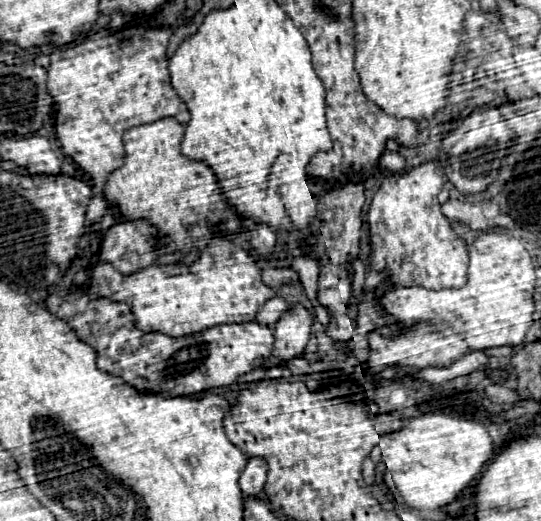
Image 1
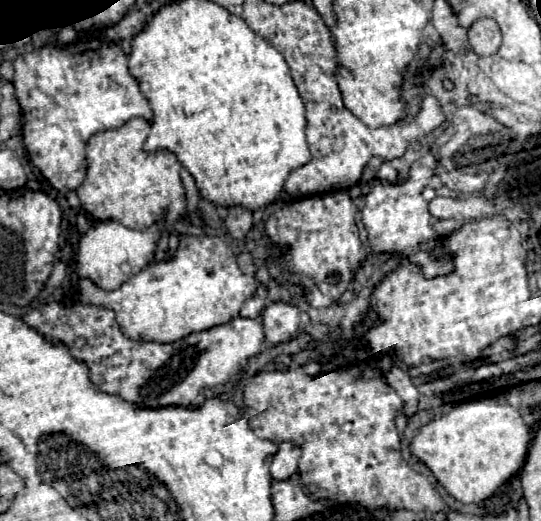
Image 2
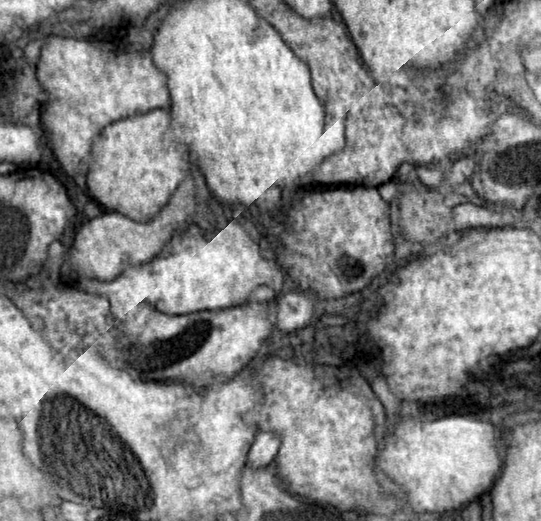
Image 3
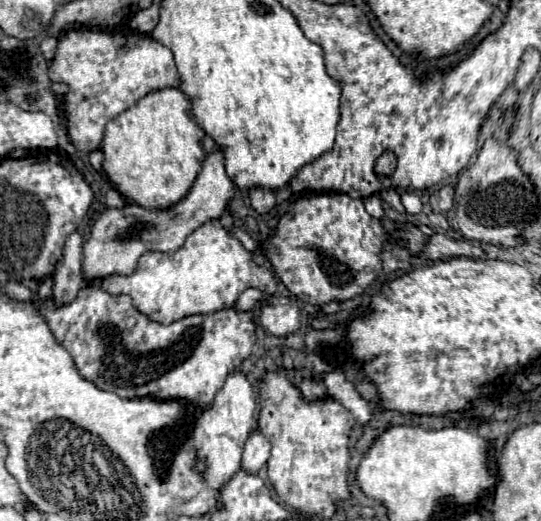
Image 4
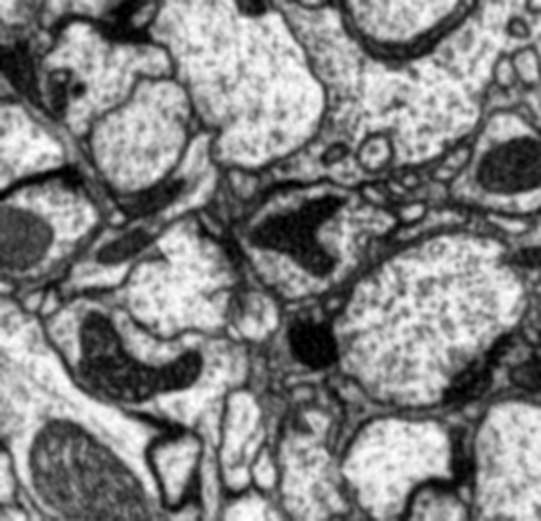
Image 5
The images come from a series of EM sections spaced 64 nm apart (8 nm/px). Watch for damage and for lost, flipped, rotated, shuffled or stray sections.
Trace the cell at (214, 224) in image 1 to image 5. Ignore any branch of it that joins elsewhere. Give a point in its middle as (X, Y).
(135, 148)

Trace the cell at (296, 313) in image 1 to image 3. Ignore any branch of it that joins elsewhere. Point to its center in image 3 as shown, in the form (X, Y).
(294, 311)

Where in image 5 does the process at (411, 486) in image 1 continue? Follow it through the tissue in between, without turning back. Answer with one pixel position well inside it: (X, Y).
(387, 460)

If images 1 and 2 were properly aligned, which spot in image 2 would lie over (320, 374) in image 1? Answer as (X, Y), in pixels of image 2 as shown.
(319, 349)

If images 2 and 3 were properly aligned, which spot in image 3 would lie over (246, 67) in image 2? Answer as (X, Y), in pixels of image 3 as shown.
(269, 74)

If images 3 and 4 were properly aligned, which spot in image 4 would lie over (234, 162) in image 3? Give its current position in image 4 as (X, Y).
(250, 148)

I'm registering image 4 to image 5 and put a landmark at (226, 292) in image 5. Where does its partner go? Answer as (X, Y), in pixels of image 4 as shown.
(247, 293)

